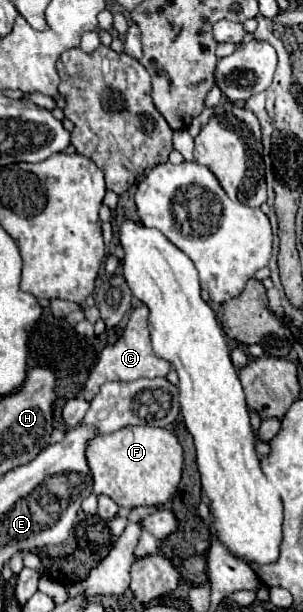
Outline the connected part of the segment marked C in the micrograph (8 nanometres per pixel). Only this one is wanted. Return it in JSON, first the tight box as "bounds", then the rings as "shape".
{"bounds":[82,305,170,401],"shape":[[[146,305],[136,307],[128,319],[128,325],[126,325],[126,331],[122,333],[122,337],[112,347],[106,347],[100,353],[96,367],[90,373],[90,377],[82,389],[82,395],[88,401],[94,399],[94,395],[98,393],[98,387],[102,387],[102,383],[108,383],[108,381],[136,381],[136,379],[154,379],[154,377],[166,377],[168,375],[170,363],[152,353],[150,333],[148,333],[148,313],[150,311]]]}

